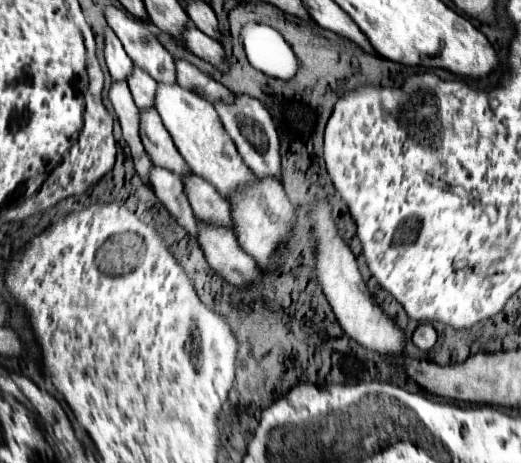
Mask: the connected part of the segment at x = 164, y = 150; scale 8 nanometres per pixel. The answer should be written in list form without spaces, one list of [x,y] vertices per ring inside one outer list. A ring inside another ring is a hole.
[[[154,108],[140,110],[140,138],[154,164],[170,168],[180,178],[186,174],[188,166],[182,160],[180,152],[174,148],[174,142],[170,140],[166,128],[162,128],[162,120]]]

